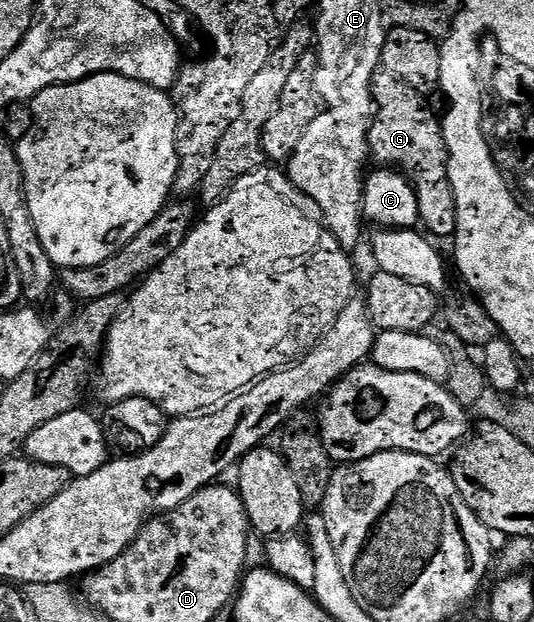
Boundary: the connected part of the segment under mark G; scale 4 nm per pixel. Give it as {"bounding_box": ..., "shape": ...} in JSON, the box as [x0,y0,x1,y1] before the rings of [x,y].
{"bounding_box":[368,71,456,238],"shape":[[[377,71],[376,75],[372,77],[374,115],[368,130],[368,151],[371,159],[377,160],[375,162],[377,165],[399,170],[408,177],[418,198],[420,224],[428,227],[427,231],[433,237],[448,236],[448,238],[452,238],[456,234],[456,203],[454,202],[454,190],[450,186],[448,177],[448,147],[444,141],[441,117],[435,116],[428,109],[428,104],[424,100],[427,99],[421,93],[406,86],[402,81],[395,80],[388,72]]]}

